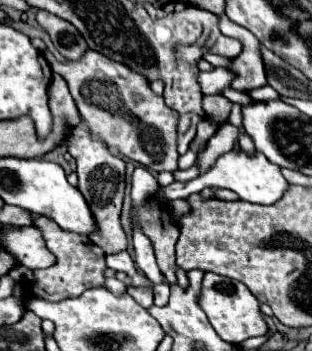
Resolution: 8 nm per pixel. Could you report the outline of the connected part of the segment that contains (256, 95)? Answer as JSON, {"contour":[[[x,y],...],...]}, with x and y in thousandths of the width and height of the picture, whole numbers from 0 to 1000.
{"contour":[[[849,242],[837,251],[804,256],[795,268],[824,291],[856,291],[897,279],[897,271],[865,242]]]}

